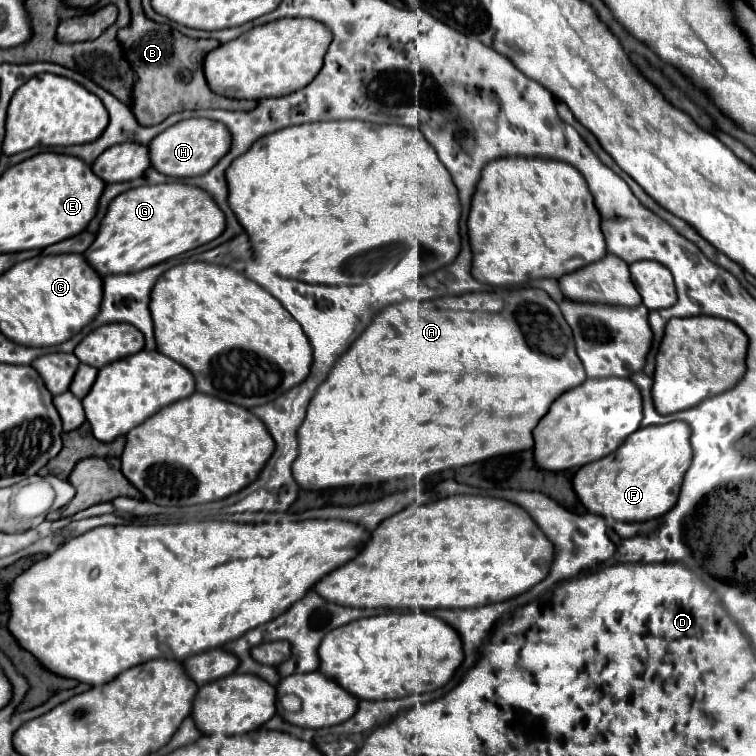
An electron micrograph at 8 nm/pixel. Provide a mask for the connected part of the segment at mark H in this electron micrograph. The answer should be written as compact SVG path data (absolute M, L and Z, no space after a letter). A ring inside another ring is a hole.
M191 118L191 120L183 120L177 122L175 126L167 128L165 132L161 132L151 144L151 166L167 176L175 176L175 178L191 178L191 176L201 176L205 172L209 172L209 168L213 168L221 156L225 156L225 152L229 152L229 144L231 144L231 136L229 130L215 120L207 120L207 118Z

